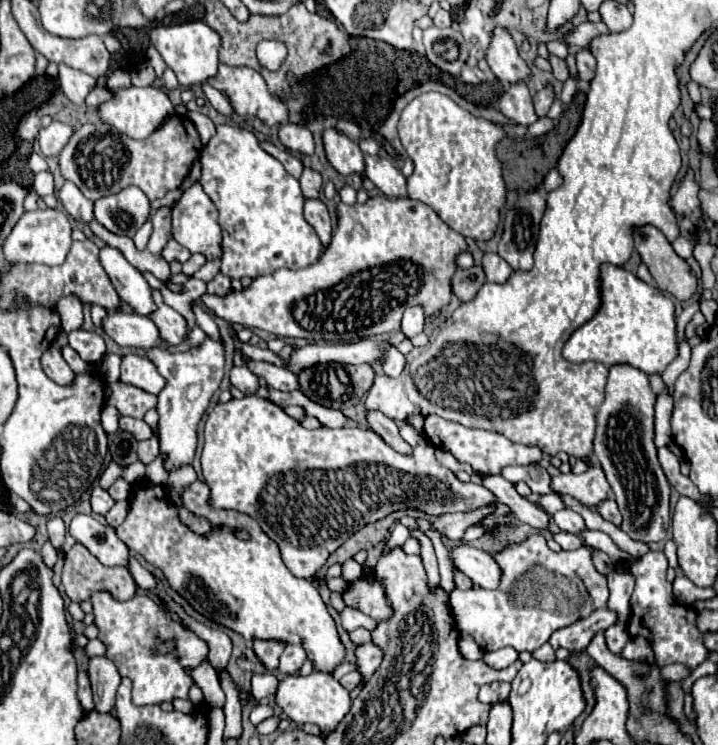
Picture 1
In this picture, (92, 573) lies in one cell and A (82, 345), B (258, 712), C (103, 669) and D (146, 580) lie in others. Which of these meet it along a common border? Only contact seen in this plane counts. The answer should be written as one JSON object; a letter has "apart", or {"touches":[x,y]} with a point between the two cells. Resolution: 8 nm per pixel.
{"A":"apart","B":"apart","C":"apart","D":{"touches":[131,576]}}

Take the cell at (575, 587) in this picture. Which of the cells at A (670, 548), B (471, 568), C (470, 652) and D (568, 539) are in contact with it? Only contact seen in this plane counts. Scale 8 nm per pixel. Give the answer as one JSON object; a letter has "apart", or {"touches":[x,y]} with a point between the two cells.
{"A":"apart","B":{"touches":[499,576]},"C":{"touches":[473,639]},"D":{"touches":[570,549]}}

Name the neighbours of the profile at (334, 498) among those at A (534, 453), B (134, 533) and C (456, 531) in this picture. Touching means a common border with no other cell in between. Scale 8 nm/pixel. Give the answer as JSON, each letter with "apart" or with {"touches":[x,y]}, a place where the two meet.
{"A":{"touches":[431,442]},"B":{"touches":[259,526]},"C":{"touches":[465,510]}}

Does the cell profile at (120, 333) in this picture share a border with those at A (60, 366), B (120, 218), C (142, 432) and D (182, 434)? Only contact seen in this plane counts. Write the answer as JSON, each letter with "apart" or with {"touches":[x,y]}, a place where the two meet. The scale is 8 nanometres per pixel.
{"A":"apart","B":"apart","C":"apart","D":{"touches":[152,346]}}

